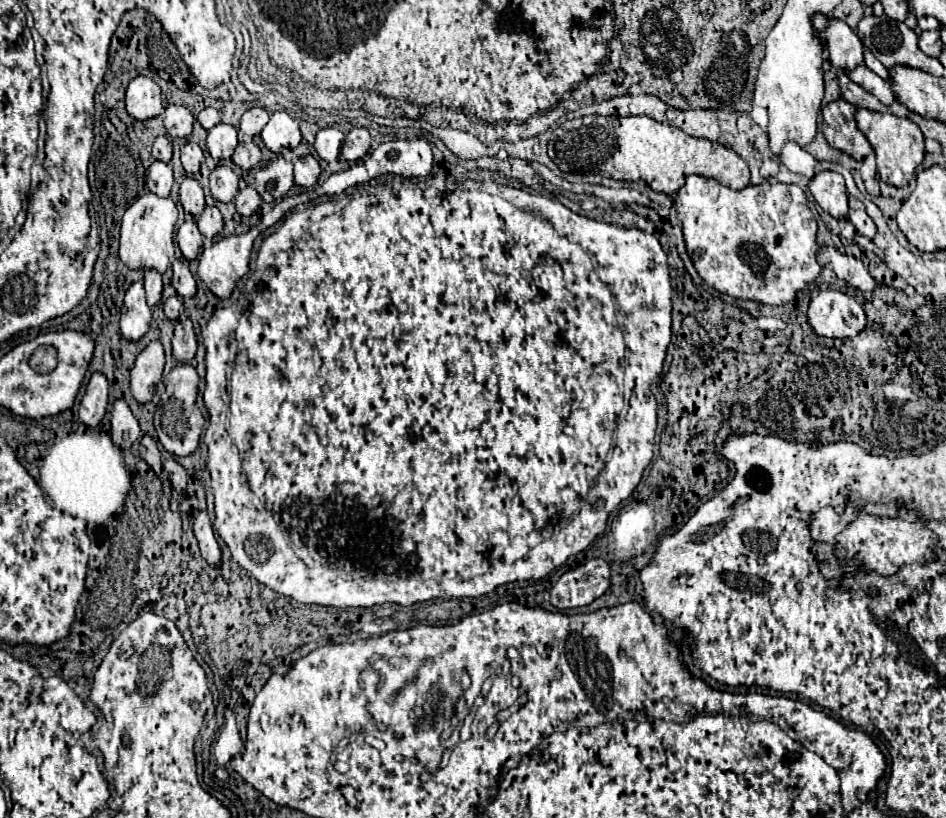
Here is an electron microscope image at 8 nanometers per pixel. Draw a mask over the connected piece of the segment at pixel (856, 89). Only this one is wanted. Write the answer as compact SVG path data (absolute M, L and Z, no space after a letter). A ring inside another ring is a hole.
M838 71L838 85L840 85L842 97L848 99L850 103L854 103L856 107L866 107L870 111L880 111L880 113L888 111L886 105L882 105L874 95L866 93L860 85L856 85L844 71Z

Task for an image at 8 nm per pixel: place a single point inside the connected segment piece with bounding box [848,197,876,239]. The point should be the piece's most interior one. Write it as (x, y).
(860, 220)

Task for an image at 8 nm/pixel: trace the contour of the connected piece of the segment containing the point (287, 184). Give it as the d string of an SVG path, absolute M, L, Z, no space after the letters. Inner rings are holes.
M282 157L264 163L254 177L254 189L266 203L282 201L292 185L294 185L292 163Z

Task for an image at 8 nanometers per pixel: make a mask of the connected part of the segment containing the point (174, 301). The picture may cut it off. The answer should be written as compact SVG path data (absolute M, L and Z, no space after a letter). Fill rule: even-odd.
M178 295L168 297L168 299L166 299L166 303L164 303L164 315L166 315L170 321L178 321L182 313L184 313L182 299L180 299Z

